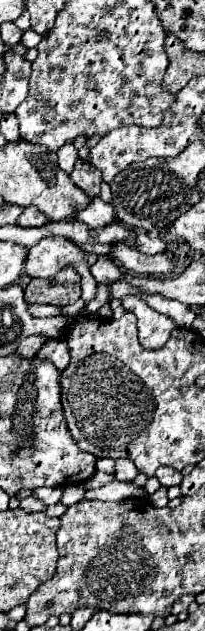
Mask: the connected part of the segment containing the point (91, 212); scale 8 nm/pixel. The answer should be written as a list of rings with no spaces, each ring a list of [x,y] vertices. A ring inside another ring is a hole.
[[[94,198],[82,212],[78,212],[74,216],[76,216],[76,220],[88,224],[88,228],[104,228],[106,224],[112,224],[116,220],[112,204],[102,202],[100,198]]]

